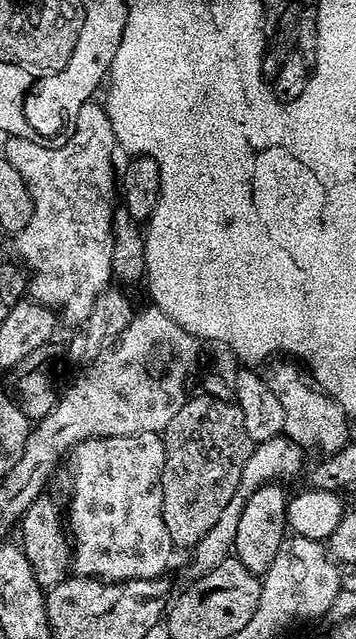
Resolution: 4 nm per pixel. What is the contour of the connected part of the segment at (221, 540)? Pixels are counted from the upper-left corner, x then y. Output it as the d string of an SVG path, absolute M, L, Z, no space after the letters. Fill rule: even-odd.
M281 435L259 441L253 447L250 458L244 460L238 488L236 488L233 497L227 502L226 507L222 509L218 522L214 522L214 526L210 526L207 534L197 542L195 548L191 549L193 573L203 574L214 570L214 566L218 566L218 562L222 562L227 556L233 555L236 547L239 519L251 494L266 483L273 483L294 475L302 466L302 454L304 454L304 450L301 445Z

